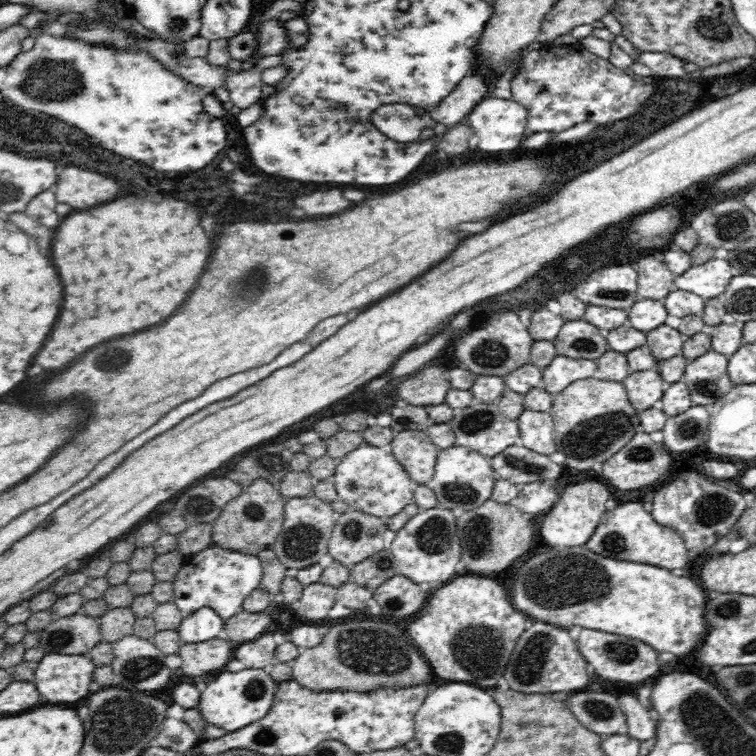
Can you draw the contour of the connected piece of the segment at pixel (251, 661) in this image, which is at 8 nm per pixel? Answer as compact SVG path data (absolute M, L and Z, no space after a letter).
M264 634L258 640L237 644L233 650L233 659L222 670L240 672L246 668L262 669L275 657L276 647L270 634Z

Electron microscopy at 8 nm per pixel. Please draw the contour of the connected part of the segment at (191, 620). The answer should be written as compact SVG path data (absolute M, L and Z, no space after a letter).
M203 606L183 617L177 631L183 643L210 641L224 630L225 619L209 606Z

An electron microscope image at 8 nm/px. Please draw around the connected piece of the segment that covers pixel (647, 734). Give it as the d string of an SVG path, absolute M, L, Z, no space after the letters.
M624 694L617 700L626 715L627 734L639 741L654 738L659 721L652 708L644 706L630 694Z

